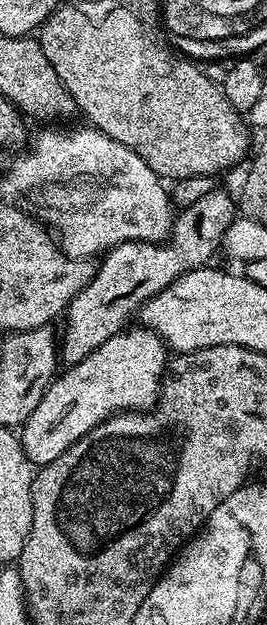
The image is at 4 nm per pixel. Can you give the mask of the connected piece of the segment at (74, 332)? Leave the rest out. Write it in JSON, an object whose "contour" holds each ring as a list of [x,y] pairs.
{"contour":[[[219,189],[212,193],[200,197],[200,201],[192,201],[192,205],[181,208],[177,212],[174,228],[170,231],[169,239],[161,243],[141,243],[132,241],[131,243],[122,243],[119,247],[111,247],[109,251],[101,256],[97,264],[97,271],[88,285],[77,293],[73,300],[66,307],[64,320],[66,319],[66,328],[60,331],[60,359],[63,364],[79,363],[84,361],[108,337],[118,335],[131,322],[130,318],[137,316],[141,312],[144,304],[156,293],[160,293],[172,281],[179,279],[184,273],[194,271],[197,267],[207,266],[210,259],[222,247],[222,239],[228,233],[228,229],[234,223],[236,218],[236,199],[229,195],[225,189]]]}

